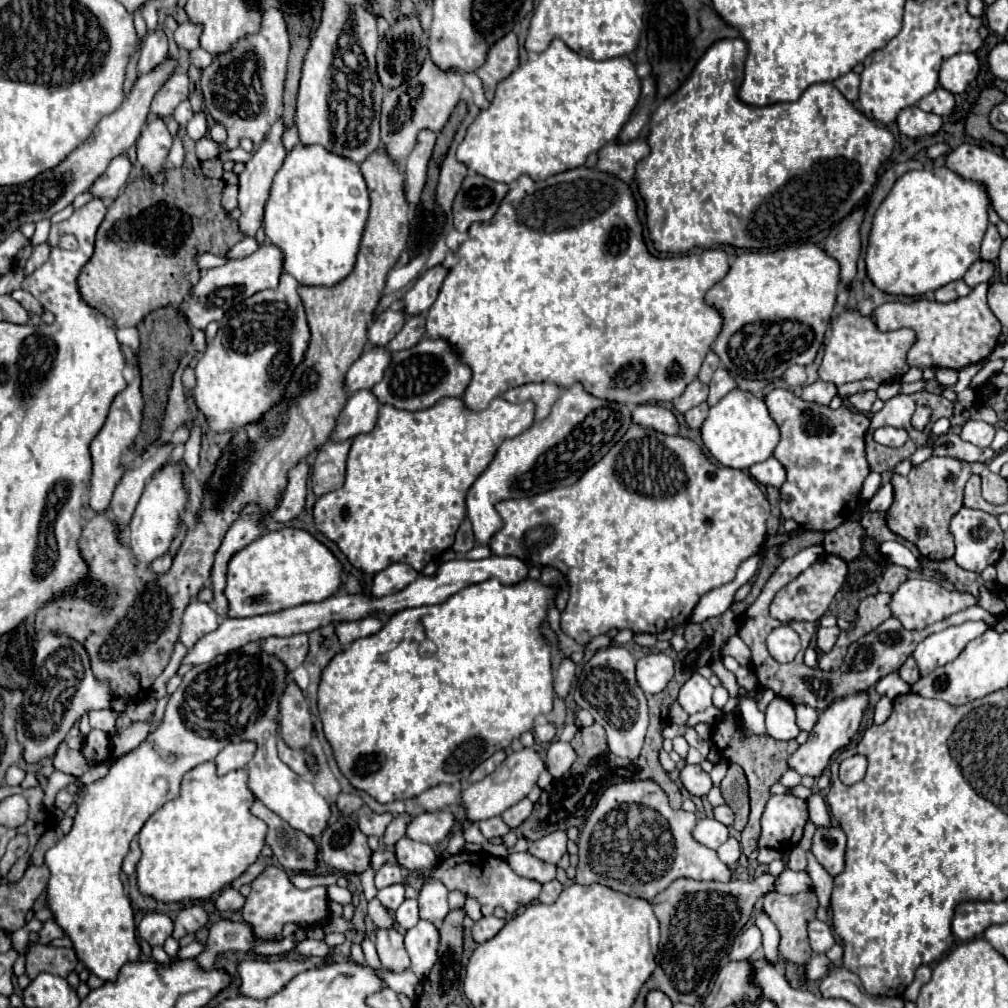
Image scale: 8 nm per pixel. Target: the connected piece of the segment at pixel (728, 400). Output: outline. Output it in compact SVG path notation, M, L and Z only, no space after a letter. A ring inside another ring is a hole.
M734 389L728 395L724 395L710 409L700 433L702 433L702 441L704 441L706 449L712 453L712 457L718 463L722 463L724 467L734 467L734 469L748 469L754 463L766 461L780 441L778 425L768 415L764 401L754 397L748 391L740 391L740 389Z

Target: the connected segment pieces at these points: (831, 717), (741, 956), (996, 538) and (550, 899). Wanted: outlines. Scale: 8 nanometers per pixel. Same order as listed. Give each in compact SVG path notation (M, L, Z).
M856 693L856 695L850 695L850 697L844 697L836 703L832 703L824 713L820 713L820 719L818 723L814 725L808 741L804 745L800 745L788 759L788 767L794 769L796 773L800 773L802 777L804 775L810 775L810 777L820 777L822 771L826 769L826 765L830 763L832 755L840 749L844 749L850 739L854 737L854 733L858 731L860 727L860 721L862 721L862 713L866 709L866 701L868 701L868 695L866 693Z
M756 925L746 927L734 939L729 952L729 959L730 961L752 959L752 957L756 957L760 953L760 947L762 947L762 935L760 935L758 927Z
M962 507L950 521L950 533L954 537L956 543L956 553L954 553L954 561L958 567L966 569L966 571L974 571L980 573L984 571L988 565L998 563L998 559L1002 557L1002 529L998 525L998 519L994 515L988 515L984 511L978 509L968 509Z
M554 879L554 881L548 881L548 883L542 885L542 893L540 893L538 899L542 903L554 903L560 893L562 893L562 883L558 879Z

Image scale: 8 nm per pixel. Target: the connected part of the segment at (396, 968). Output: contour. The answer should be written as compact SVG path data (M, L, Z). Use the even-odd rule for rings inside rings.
M378 929L376 931L376 949L386 969L394 973L402 973L410 969L410 959L404 949L402 935L396 929Z

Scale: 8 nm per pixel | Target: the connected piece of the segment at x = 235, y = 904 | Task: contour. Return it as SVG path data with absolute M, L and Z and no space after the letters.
M226 887L214 901L214 907L218 911L240 911L242 905L244 905L244 897L232 887Z

